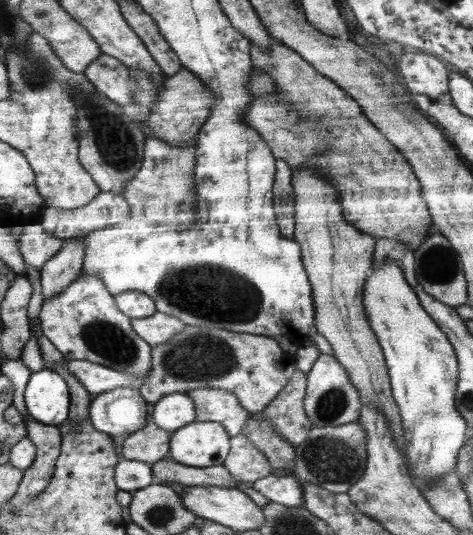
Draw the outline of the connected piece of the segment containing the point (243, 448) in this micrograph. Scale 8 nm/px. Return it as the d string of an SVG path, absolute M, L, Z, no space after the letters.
M242 434L232 438L232 450L223 466L241 486L273 473L267 457Z

